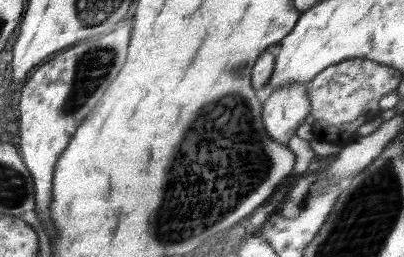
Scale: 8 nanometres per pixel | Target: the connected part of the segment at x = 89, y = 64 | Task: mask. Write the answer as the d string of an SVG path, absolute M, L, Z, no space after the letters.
M125 23L98 40L78 42L63 49L35 69L27 84L23 85L19 103L20 127L17 135L21 143L17 146L34 178L36 210L45 233L49 234L51 239L57 235L50 214L55 164L71 141L75 129L87 115L90 115L103 91L109 87L109 83L115 79L121 65L125 63L129 35L131 25Z

